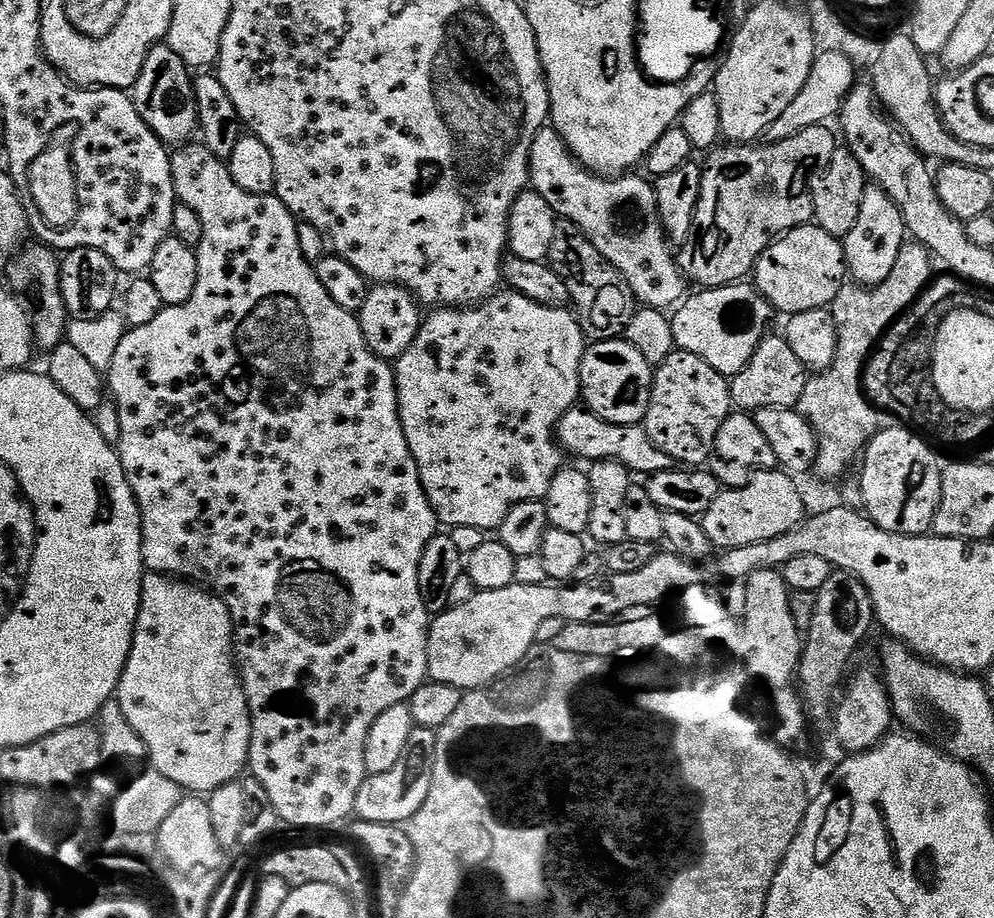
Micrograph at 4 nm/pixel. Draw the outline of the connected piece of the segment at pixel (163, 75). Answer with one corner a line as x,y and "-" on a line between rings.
161,42
155,44
150,50
146,62
142,66
142,74
138,74
138,82
130,90
132,101
142,122
146,122
146,126
150,126
152,133
168,146
180,146
191,141
198,128
198,110
192,85
194,76
193,73
188,72
191,72
189,65
184,63
179,51
173,48
171,43

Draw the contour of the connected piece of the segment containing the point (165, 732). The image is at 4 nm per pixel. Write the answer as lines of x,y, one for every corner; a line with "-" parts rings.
163,572
145,575
134,642
115,699
126,722
142,738
151,767
185,793
211,794
218,786
239,781
240,771
248,768
252,715
234,655
232,615
215,592

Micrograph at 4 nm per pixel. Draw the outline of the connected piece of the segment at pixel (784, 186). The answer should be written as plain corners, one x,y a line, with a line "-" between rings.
828,124
810,126
806,130
802,130
786,140
765,143
765,148
756,148
760,146
720,146
707,157
707,159
709,158
708,169
706,167
703,169
700,178
700,197
698,198
698,206
696,207
696,222
688,243
683,245
678,252
680,270
691,283
693,280
694,283
700,284
696,286
699,286
701,289
706,289
721,288
727,284
743,281
745,277
747,277
744,275
746,275
747,272
749,275
749,273
755,269
756,259
770,247
773,240
779,240
780,237
783,236
784,233
790,231
791,228
800,228
803,224
813,223
814,217
812,214
812,189
810,187
810,177
817,170
822,170
826,166
830,166
830,158
834,158
834,154
838,150
837,133
835,131
832,133
830,129
831,127
829,127

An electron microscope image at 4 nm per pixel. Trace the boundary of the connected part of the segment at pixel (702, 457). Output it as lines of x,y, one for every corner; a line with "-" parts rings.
677,350
655,369
650,406
642,427
650,442
654,442
654,446
658,446
658,450
677,465
704,466
712,459
722,422
726,422
733,411
729,377
718,374
718,370
702,362
698,354

